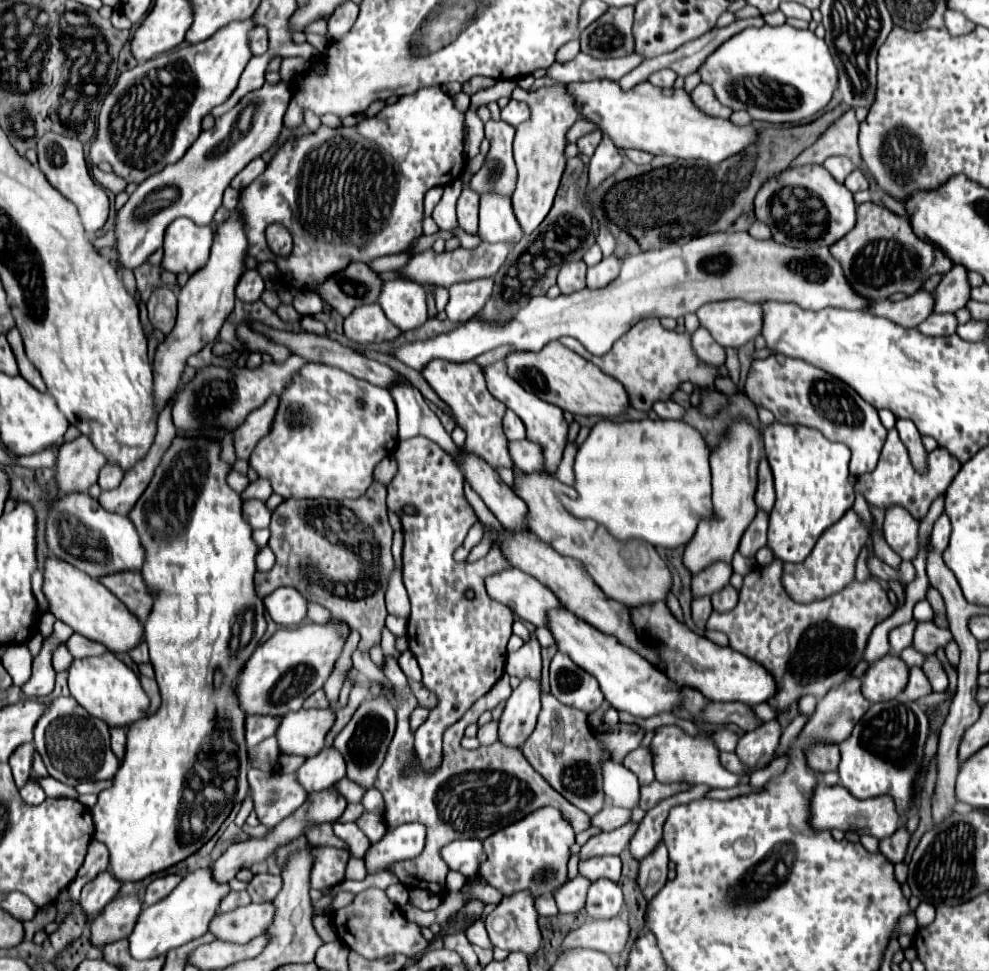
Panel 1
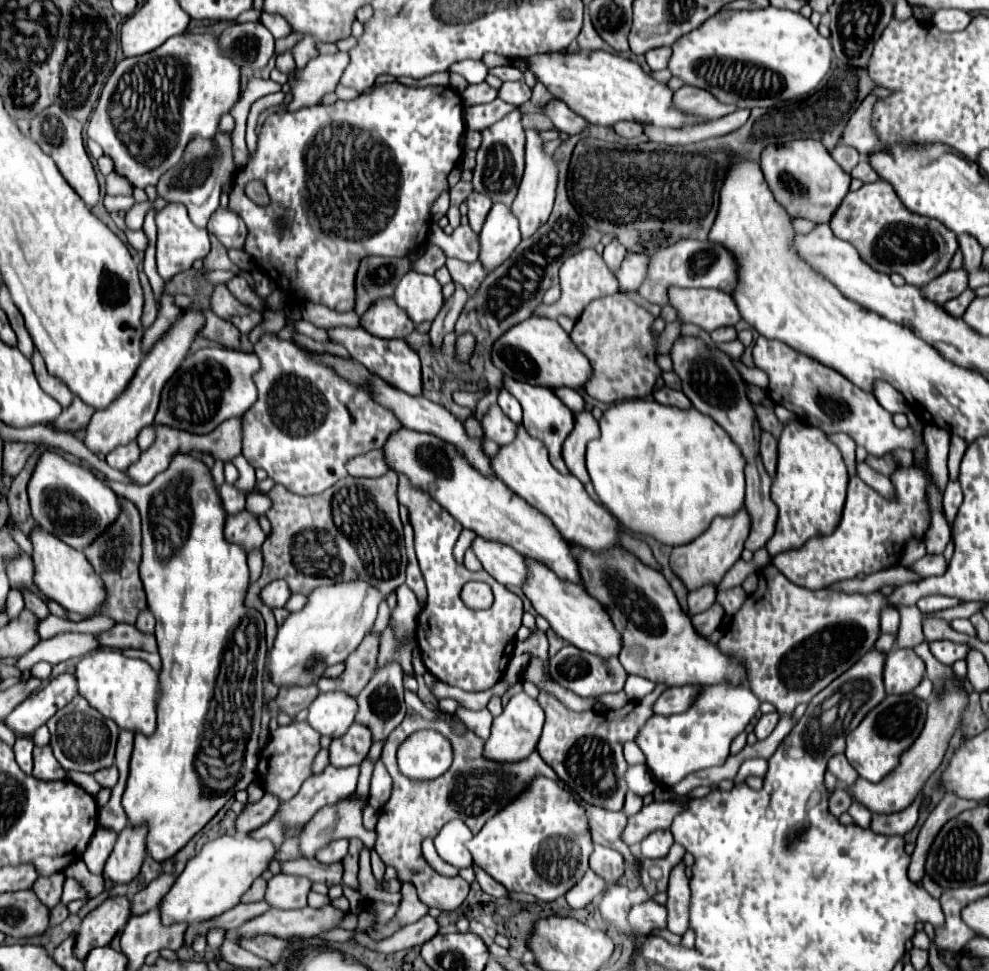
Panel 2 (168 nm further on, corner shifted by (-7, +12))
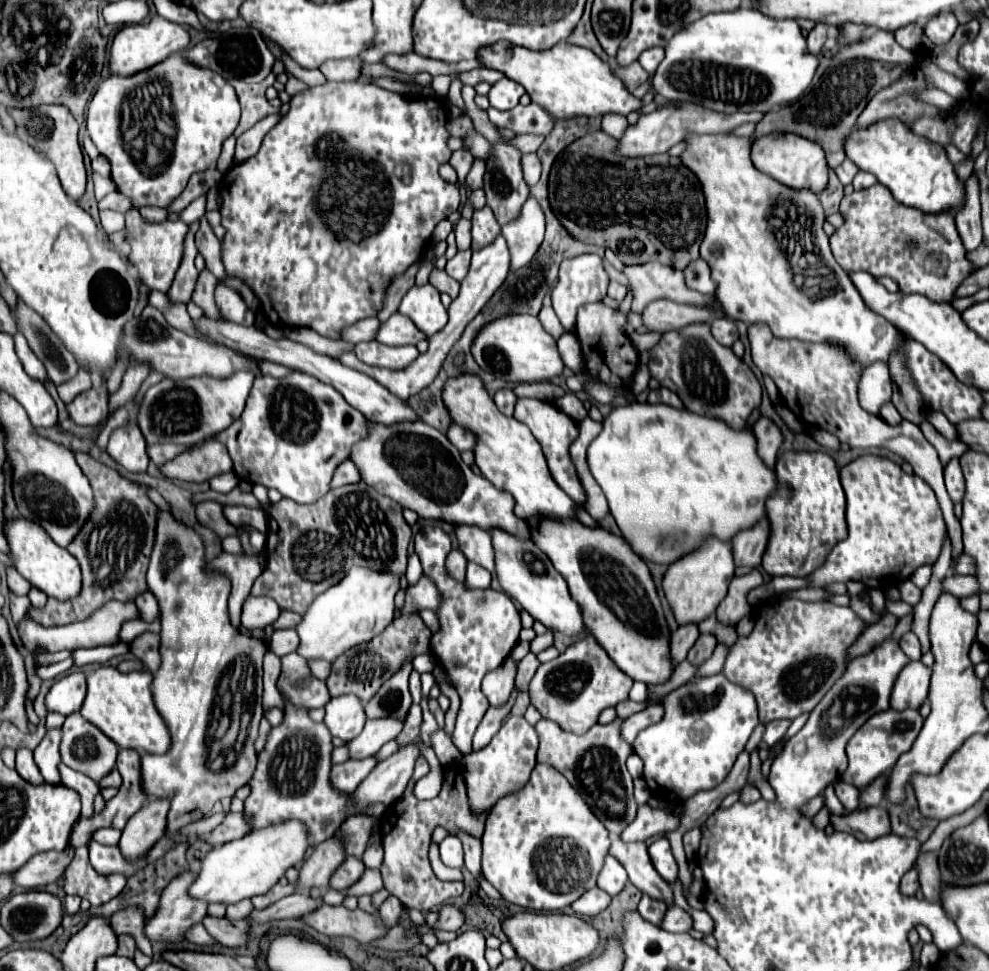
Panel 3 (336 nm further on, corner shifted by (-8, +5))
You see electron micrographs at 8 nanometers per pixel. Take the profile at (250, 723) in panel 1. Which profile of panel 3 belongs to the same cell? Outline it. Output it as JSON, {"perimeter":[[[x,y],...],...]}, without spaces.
{"perimeter":[[[297,653],[281,657],[281,675],[277,679],[279,693],[295,707],[317,709],[331,699],[325,681],[313,677],[309,665]]]}

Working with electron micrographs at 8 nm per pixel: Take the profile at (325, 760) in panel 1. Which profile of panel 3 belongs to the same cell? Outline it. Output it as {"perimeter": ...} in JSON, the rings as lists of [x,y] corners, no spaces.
{"perimeter":[[[371,719],[365,723],[363,731],[347,743],[349,759],[365,759],[375,755],[387,741],[395,739],[403,729],[403,721],[397,719]]]}

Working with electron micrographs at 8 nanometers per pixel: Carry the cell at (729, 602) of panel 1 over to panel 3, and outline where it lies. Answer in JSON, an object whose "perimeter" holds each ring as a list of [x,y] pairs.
{"perimeter":[[[743,575],[743,577],[735,577],[729,585],[729,593],[727,597],[719,603],[717,607],[717,619],[729,625],[737,625],[739,619],[743,619],[749,613],[749,603],[747,603],[747,593],[757,585],[755,577]]]}

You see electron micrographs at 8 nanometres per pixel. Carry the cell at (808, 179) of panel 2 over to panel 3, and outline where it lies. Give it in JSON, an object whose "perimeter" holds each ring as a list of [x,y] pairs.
{"perimeter":[[[793,133],[769,135],[755,141],[751,149],[751,161],[759,171],[791,189],[807,189],[815,195],[821,195],[821,191],[825,191],[829,185],[829,165],[825,159],[825,151],[817,143]]]}

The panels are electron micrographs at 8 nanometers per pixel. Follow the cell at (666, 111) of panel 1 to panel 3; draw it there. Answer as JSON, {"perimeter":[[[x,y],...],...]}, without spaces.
{"perimeter":[[[561,41],[549,51],[529,51],[523,47],[497,43],[479,53],[479,61],[485,67],[505,73],[517,81],[531,95],[533,103],[539,103],[555,117],[603,117],[607,113],[619,113],[627,117],[631,111],[641,109],[641,99],[629,93],[627,85],[599,59],[591,49],[577,47]]]}

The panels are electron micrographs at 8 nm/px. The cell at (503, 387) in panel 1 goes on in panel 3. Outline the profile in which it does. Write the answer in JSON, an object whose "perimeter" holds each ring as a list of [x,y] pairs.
{"perimeter":[[[517,399],[517,403],[515,403],[515,419],[521,421],[521,423],[525,423],[531,429],[533,437],[543,447],[549,471],[551,471],[553,479],[557,481],[557,485],[573,501],[577,501],[579,505],[583,505],[585,503],[585,491],[583,491],[583,487],[581,487],[581,483],[577,479],[575,467],[573,467],[573,463],[569,459],[569,445],[577,437],[577,425],[575,425],[575,421],[571,417],[567,417],[563,411],[559,411],[555,405],[539,401],[539,399]]]}

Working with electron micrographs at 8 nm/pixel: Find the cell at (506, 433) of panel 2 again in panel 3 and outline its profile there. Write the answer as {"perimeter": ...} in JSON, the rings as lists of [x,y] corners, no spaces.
{"perimeter":[[[451,425],[451,429],[447,431],[447,437],[459,451],[469,451],[469,449],[475,449],[477,445],[475,433],[471,433],[469,429],[463,429],[461,425]]]}

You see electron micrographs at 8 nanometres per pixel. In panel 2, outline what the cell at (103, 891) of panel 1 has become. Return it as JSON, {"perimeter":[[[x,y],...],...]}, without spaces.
{"perimeter":[[[126,826],[116,840],[116,846],[104,866],[104,876],[116,884],[134,880],[146,858],[146,826]]]}

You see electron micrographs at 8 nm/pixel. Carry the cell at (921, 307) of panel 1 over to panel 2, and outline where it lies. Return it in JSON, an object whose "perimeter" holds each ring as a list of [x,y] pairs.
{"perimeter":[[[964,268],[960,270],[948,270],[940,278],[932,280],[922,288],[922,294],[930,298],[932,302],[944,304],[956,296],[960,296],[968,288],[968,272]]]}

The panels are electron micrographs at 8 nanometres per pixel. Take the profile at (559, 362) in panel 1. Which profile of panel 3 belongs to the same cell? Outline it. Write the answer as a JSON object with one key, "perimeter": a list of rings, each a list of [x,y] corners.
{"perimeter":[[[507,315],[491,321],[477,335],[471,353],[477,365],[505,383],[551,381],[563,375],[565,363],[557,353],[557,341],[543,329],[541,321],[531,315]]]}

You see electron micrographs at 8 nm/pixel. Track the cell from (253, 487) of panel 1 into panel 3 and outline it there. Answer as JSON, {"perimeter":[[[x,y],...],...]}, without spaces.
{"perimeter":[[[228,536],[222,539],[221,545],[222,545],[223,551],[228,553],[233,553],[238,555],[239,553],[243,552],[243,548],[240,543],[240,540],[236,536]]]}

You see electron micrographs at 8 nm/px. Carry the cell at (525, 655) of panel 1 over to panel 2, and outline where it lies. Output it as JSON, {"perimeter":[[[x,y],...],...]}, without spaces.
{"perimeter":[[[658,684],[648,696],[636,702],[628,702],[620,710],[606,710],[604,716],[594,710],[574,712],[560,704],[554,696],[540,692],[538,704],[546,714],[544,730],[538,740],[540,758],[558,774],[558,778],[568,784],[588,806],[598,806],[606,810],[622,810],[624,796],[628,792],[624,772],[628,768],[622,746],[634,740],[642,724],[652,716],[652,704],[668,686]]]}

